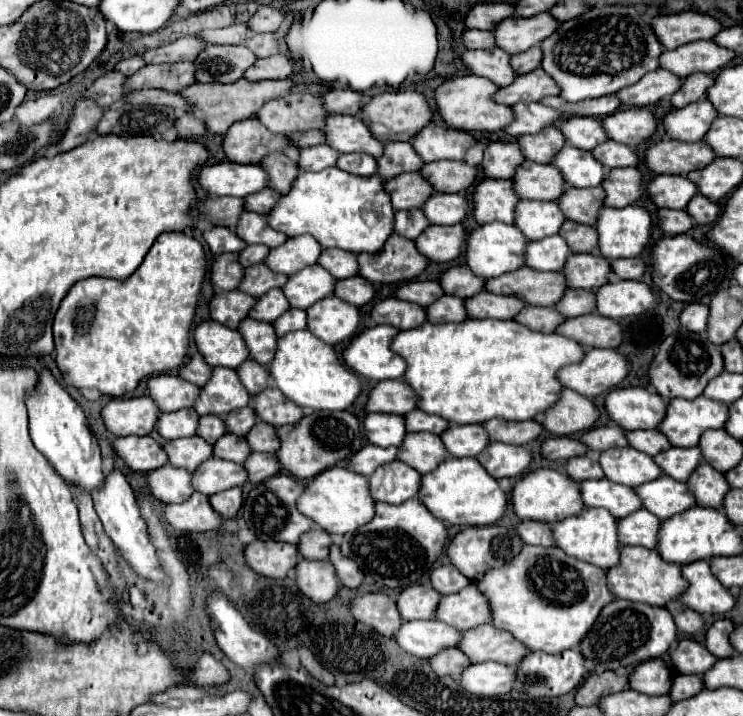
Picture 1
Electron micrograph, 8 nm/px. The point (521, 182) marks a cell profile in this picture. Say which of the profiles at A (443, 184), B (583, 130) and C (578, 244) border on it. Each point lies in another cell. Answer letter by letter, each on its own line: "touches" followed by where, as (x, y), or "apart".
A: apart
B: apart
C: apart

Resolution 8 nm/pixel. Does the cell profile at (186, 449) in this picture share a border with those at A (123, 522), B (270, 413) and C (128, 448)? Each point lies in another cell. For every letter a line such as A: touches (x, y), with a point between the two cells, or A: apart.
A: apart
B: apart
C: touches (165, 453)

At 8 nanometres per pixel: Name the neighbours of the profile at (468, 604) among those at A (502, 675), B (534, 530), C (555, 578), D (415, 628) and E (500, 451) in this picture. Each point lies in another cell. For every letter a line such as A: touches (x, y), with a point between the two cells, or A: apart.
A: apart
B: apart
C: touches (484, 597)
D: touches (448, 625)
E: apart

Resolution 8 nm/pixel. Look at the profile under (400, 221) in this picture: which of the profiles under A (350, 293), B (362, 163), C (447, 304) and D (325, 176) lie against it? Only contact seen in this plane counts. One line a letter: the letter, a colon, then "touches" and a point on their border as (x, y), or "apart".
A: apart
B: apart
C: apart
D: touches (392, 221)

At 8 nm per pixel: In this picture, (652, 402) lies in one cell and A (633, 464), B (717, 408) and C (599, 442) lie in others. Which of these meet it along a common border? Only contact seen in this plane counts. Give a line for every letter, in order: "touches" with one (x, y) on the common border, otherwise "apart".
A: apart
B: touches (664, 415)
C: touches (619, 426)

